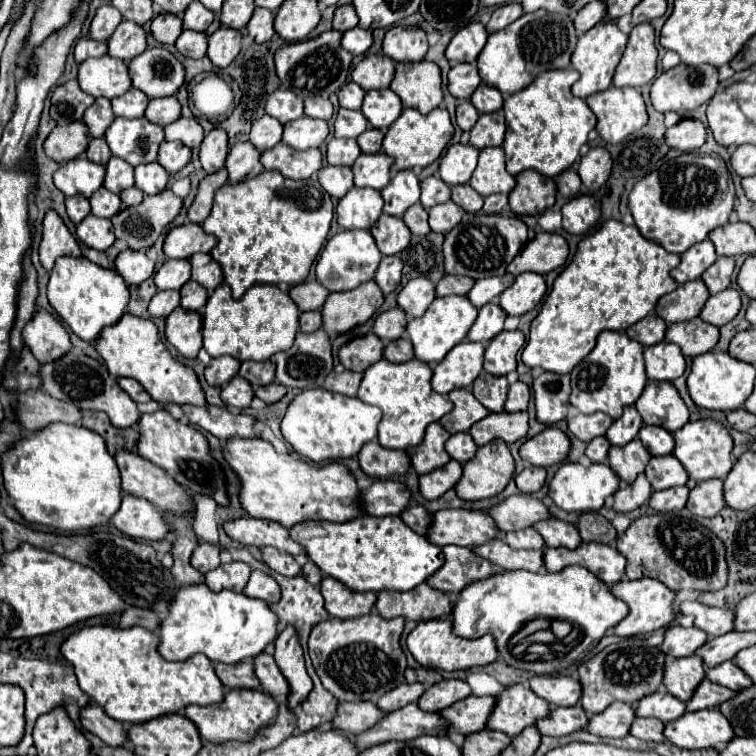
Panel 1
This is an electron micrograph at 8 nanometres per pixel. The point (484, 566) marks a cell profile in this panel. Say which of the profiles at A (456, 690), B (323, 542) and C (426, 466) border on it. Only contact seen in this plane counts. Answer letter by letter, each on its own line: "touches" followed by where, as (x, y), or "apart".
A: apart
B: touches (440, 566)
C: apart

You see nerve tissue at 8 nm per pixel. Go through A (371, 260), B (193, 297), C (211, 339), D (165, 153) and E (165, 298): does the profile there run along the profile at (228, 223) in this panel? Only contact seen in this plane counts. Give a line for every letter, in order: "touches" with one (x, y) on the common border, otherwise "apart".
A: touches (320, 251)
B: apart
C: touches (248, 290)
D: apart
E: apart

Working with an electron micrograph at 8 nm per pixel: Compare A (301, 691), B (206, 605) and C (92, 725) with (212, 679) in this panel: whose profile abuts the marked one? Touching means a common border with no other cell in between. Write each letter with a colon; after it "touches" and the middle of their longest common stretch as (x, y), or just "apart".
A: apart
B: touches (179, 661)
C: touches (109, 715)

